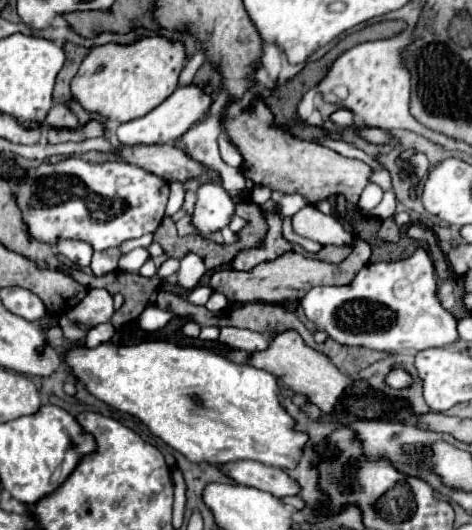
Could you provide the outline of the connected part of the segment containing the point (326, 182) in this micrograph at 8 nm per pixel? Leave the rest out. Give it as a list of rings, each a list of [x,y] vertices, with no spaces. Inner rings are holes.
[[[253,99],[255,109],[251,113],[241,111],[235,119],[225,121],[231,141],[243,153],[243,175],[255,185],[269,187],[271,191],[299,193],[305,201],[315,203],[331,195],[345,195],[351,205],[357,205],[363,187],[369,183],[369,165],[357,159],[347,159],[321,147],[313,141],[299,141],[287,131],[273,127],[273,117],[263,101]]]

